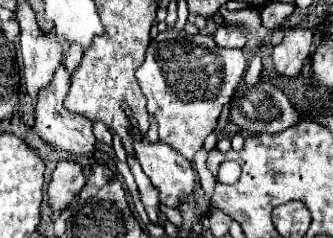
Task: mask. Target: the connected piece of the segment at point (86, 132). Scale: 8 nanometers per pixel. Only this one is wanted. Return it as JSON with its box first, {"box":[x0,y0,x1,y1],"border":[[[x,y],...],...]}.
{"box":[34,66,96,156],"border":[[[60,66],[60,72],[56,72],[56,80],[52,80],[52,84],[48,84],[48,88],[40,90],[40,96],[36,102],[34,130],[46,144],[50,144],[56,150],[70,152],[72,156],[88,156],[94,152],[94,144],[96,144],[96,138],[92,134],[92,122],[84,120],[84,116],[76,116],[74,112],[68,112],[62,106],[68,90],[70,90],[70,76],[64,70],[64,66]]]}

